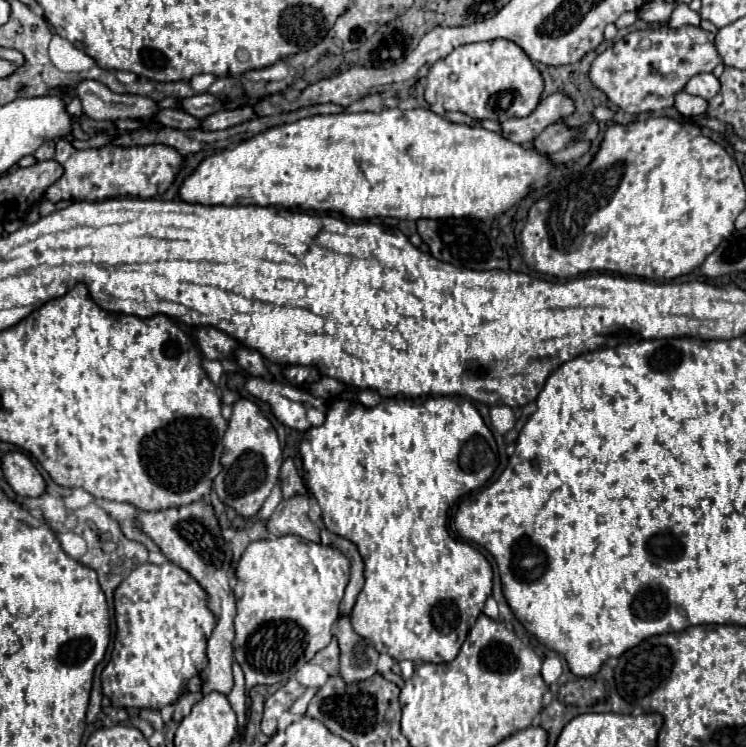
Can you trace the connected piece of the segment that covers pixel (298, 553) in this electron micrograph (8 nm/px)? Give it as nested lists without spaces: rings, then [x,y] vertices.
[[[299,536],[265,538],[247,546],[237,564],[235,578],[237,584],[233,592],[237,598],[237,616],[233,652],[245,672],[247,688],[289,680],[299,666],[307,664],[333,638],[333,624],[337,622],[339,604],[349,582],[349,560],[337,548],[307,542]]]

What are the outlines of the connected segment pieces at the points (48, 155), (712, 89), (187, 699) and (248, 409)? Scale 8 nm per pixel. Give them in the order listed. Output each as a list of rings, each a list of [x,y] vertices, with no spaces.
[[[53,140],[43,142],[43,144],[35,150],[35,158],[37,158],[37,160],[51,160],[53,154],[55,154],[55,142],[53,142]]]
[[[697,74],[685,86],[685,92],[693,94],[693,96],[701,96],[705,100],[711,100],[719,90],[721,90],[721,84],[713,74]]]
[[[187,692],[187,694],[183,694],[183,696],[177,700],[177,704],[175,704],[173,722],[181,722],[181,720],[191,712],[193,704],[197,704],[201,698],[203,698],[201,692],[195,692],[195,694],[189,694],[189,692]]]
[[[239,398],[233,404],[233,416],[229,420],[223,444],[223,470],[215,478],[215,492],[219,494],[225,506],[231,506],[237,510],[237,514],[251,518],[259,512],[259,508],[263,506],[265,498],[269,496],[279,478],[283,452],[279,446],[277,432],[255,402],[251,402],[249,398]]]

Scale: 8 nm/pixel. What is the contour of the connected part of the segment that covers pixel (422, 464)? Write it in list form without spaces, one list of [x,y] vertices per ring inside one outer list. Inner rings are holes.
[[[437,396],[437,398],[427,398],[421,402],[419,400],[413,402],[407,398],[389,398],[373,408],[367,408],[361,402],[349,402],[349,400],[335,398],[329,406],[325,422],[317,428],[309,428],[303,434],[299,452],[303,458],[303,482],[305,482],[307,490],[317,498],[317,502],[323,510],[325,528],[333,534],[353,540],[353,544],[357,544],[361,558],[365,562],[365,586],[359,592],[357,602],[351,610],[353,630],[361,638],[369,640],[377,648],[377,652],[385,652],[385,654],[393,656],[395,660],[451,662],[459,654],[461,644],[465,642],[469,628],[475,624],[477,616],[481,614],[485,600],[489,598],[491,586],[493,586],[493,582],[491,582],[493,570],[491,570],[491,564],[487,562],[487,558],[479,550],[471,548],[467,542],[457,542],[447,532],[447,510],[467,492],[481,488],[493,476],[493,470],[497,468],[497,444],[495,444],[491,430],[483,422],[479,410],[473,406],[473,402],[469,398],[463,398],[463,396]]]

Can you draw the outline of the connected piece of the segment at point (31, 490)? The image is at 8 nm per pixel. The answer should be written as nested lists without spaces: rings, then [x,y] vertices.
[[[5,452],[1,458],[1,470],[19,496],[39,496],[45,490],[43,476],[23,452]]]

